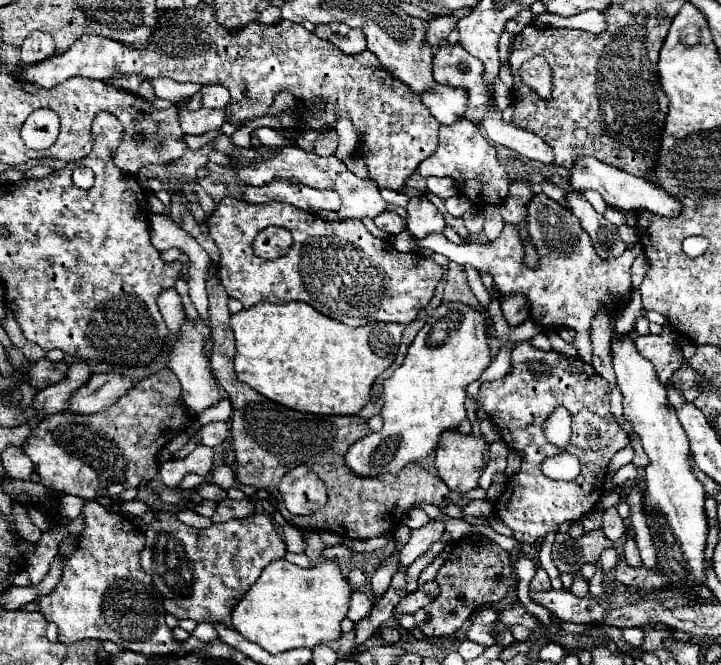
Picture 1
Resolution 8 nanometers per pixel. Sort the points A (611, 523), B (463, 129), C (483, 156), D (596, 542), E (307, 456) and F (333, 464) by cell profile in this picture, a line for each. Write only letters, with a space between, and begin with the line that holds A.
A
B C
D
E F

